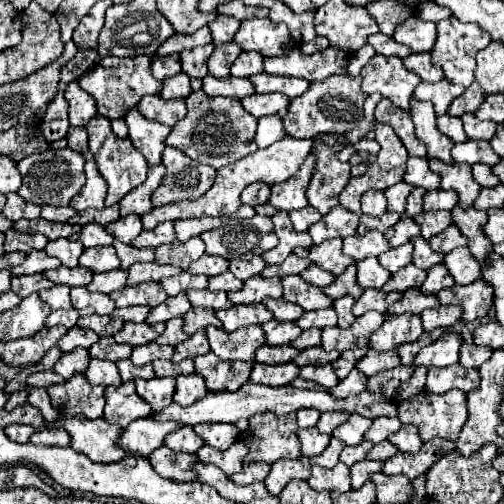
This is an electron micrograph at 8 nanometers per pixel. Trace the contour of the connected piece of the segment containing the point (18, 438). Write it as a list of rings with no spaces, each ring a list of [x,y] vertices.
[[[11,424],[11,426],[5,428],[5,434],[15,442],[29,442],[33,432],[35,432],[35,428],[33,426],[25,426],[25,424]]]

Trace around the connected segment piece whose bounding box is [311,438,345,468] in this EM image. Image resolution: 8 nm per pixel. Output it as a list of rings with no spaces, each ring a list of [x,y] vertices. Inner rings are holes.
[[[331,438],[329,446],[319,456],[313,456],[311,462],[315,466],[321,466],[321,468],[335,468],[335,464],[339,462],[339,454],[341,454],[343,446],[345,446],[343,442],[339,442],[337,438]]]

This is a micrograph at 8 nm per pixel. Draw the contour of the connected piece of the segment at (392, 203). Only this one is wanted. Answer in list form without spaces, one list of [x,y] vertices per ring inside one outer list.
[[[399,182],[391,188],[385,190],[385,198],[387,198],[387,212],[397,212],[397,214],[403,214],[405,212],[405,202],[407,202],[407,196],[411,194],[413,186],[407,184],[407,182]]]

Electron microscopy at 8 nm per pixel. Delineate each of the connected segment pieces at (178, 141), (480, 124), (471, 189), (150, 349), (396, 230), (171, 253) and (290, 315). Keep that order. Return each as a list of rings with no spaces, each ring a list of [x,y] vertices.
[[[199,90],[187,96],[187,116],[173,126],[171,134],[167,136],[167,144],[179,148],[189,158],[195,158],[201,164],[221,168],[257,150],[257,144],[253,140],[255,130],[257,120],[243,110],[239,98],[207,96],[203,90]]]
[[[463,114],[461,120],[463,120],[465,132],[471,140],[491,140],[495,136],[495,128],[497,128],[495,122],[477,120],[475,114]]]
[[[427,158],[427,162],[433,168],[433,172],[441,176],[441,188],[443,190],[455,190],[459,194],[459,206],[461,208],[473,206],[473,200],[477,198],[481,186],[473,180],[469,164],[431,162],[431,158]]]
[[[149,342],[149,344],[143,344],[143,346],[135,346],[133,348],[133,354],[131,354],[131,362],[137,364],[137,366],[143,366],[147,362],[153,362],[157,358],[163,358],[163,360],[169,360],[173,356],[175,348],[173,346],[161,346],[157,342]]]
[[[403,214],[401,220],[399,220],[391,230],[385,232],[385,238],[387,238],[389,244],[395,248],[395,246],[401,246],[401,244],[409,242],[411,238],[415,238],[415,236],[419,236],[419,234],[421,234],[421,230],[419,230],[417,222],[415,222],[413,218],[409,218],[409,216]]]
[[[199,236],[187,240],[187,242],[169,242],[157,248],[155,252],[155,262],[159,264],[175,264],[181,266],[183,270],[189,268],[191,262],[199,260],[205,254],[205,244]]]
[[[265,298],[263,304],[265,304],[265,306],[273,312],[273,316],[275,316],[277,320],[281,320],[281,322],[295,322],[295,320],[303,314],[301,306],[295,306],[295,304],[291,304],[291,302],[285,302],[283,298],[279,298],[279,300],[275,300],[275,298]]]

